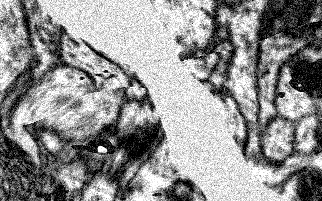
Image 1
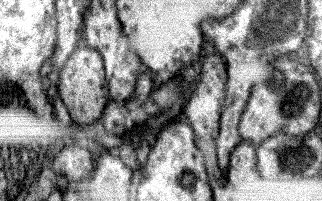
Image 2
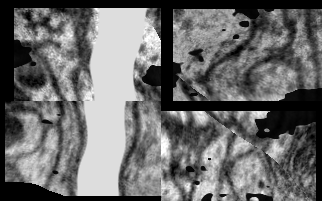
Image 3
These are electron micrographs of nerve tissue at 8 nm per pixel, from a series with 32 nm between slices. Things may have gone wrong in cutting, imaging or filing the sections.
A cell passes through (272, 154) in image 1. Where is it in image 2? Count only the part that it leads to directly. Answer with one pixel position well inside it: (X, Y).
(242, 172)

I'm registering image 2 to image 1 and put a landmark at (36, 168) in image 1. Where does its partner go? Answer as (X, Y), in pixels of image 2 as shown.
(41, 147)

